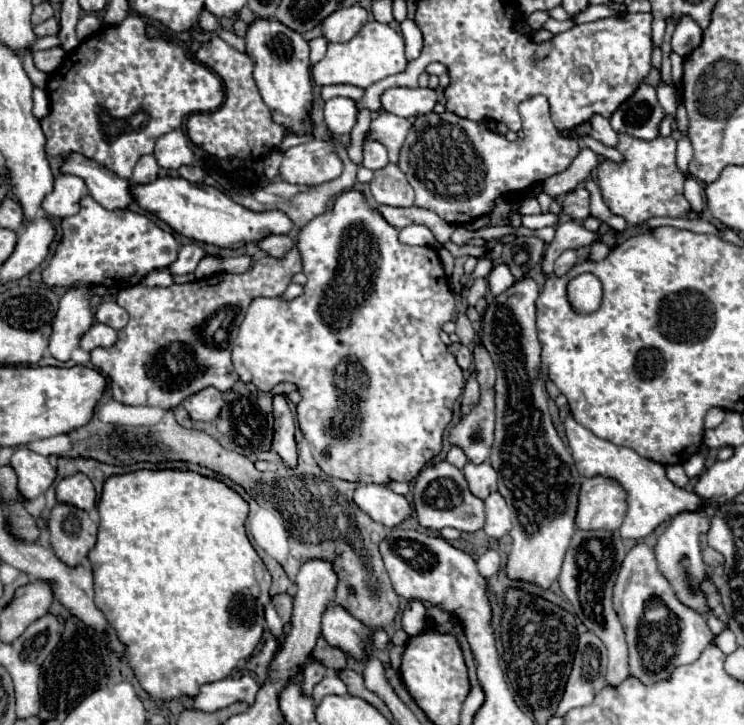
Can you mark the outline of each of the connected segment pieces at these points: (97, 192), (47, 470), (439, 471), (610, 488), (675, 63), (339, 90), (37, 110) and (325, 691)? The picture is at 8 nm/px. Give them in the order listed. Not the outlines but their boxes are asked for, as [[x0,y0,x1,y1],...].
[[61,153,135,211],[9,447,57,501],[413,461,485,531],[575,477,625,531],[671,52,684,85],[321,85,363,101],[33,89,49,119],[311,673,347,705]]

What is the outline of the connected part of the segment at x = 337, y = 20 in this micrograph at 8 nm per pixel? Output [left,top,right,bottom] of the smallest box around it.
[323,5,367,43]

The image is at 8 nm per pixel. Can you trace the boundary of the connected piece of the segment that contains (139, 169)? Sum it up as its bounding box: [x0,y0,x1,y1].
[131,155,159,185]

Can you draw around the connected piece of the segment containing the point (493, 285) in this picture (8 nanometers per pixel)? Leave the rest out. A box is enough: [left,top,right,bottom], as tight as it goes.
[487,265,515,297]

